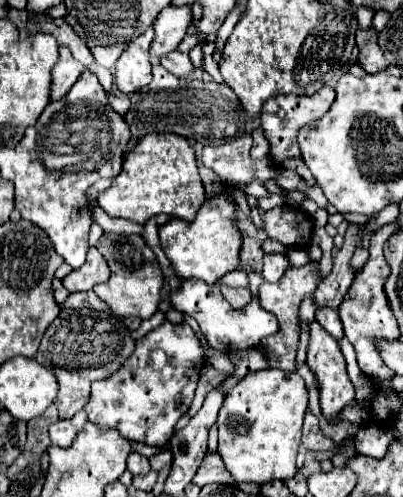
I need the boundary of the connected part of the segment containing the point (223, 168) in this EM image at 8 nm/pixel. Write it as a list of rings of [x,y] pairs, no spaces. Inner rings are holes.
[[[245,133],[233,143],[225,143],[219,147],[207,145],[203,149],[201,161],[225,181],[247,185],[253,177],[257,177],[261,183],[265,183],[275,175],[275,167],[271,165],[271,159],[251,159],[249,147],[251,135]]]

